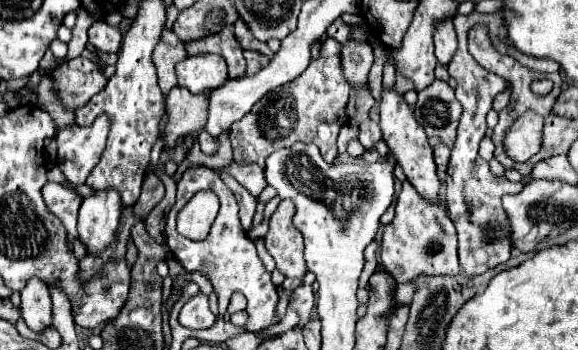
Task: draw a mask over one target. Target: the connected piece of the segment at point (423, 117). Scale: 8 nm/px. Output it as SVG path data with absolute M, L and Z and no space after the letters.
M435 80L429 88L421 90L413 112L429 138L437 136L449 148L453 146L461 104L455 98L455 90L447 82Z

